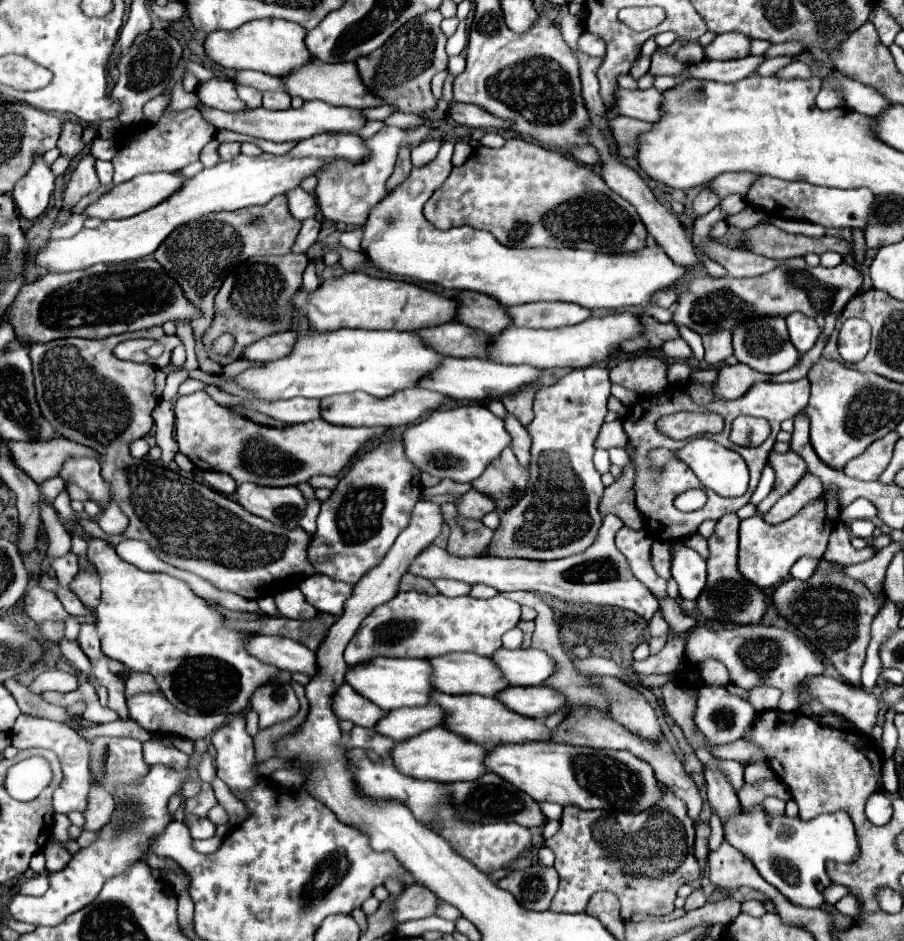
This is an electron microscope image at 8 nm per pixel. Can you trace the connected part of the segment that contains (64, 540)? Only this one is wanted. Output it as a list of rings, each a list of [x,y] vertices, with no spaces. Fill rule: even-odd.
[[[46,500],[40,502],[40,516],[42,516],[44,528],[46,528],[48,538],[50,538],[50,544],[48,544],[46,554],[50,558],[60,558],[60,556],[70,554],[70,540],[72,538],[70,538],[68,530],[64,528],[64,524],[60,522],[58,512]]]

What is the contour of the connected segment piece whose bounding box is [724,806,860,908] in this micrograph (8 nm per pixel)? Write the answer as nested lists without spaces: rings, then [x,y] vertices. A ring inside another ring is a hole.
[[[756,806],[750,812],[742,810],[738,816],[730,818],[724,824],[724,836],[734,848],[738,848],[744,856],[748,856],[754,862],[756,870],[760,872],[760,876],[768,884],[772,884],[776,890],[780,890],[780,894],[784,898],[788,898],[794,906],[802,906],[802,908],[820,908],[824,904],[822,890],[832,884],[826,874],[824,864],[829,861],[852,864],[852,860],[858,860],[858,858],[850,858],[850,856],[854,856],[854,852],[858,852],[858,856],[860,856],[860,844],[856,838],[856,830],[854,830],[854,824],[846,812],[820,814],[818,818],[804,822],[800,818],[788,818],[788,816],[772,818],[772,816],[764,814],[762,806],[760,808]]]

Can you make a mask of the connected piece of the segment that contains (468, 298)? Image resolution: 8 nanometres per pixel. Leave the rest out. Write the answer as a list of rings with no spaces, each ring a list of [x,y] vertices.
[[[464,290],[458,296],[458,300],[462,302],[462,306],[458,310],[456,320],[460,320],[466,326],[488,332],[490,336],[498,336],[498,332],[512,326],[510,314],[506,312],[506,306],[488,294]]]

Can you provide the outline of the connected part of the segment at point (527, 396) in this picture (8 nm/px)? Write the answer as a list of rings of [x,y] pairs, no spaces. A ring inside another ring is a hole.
[[[522,388],[514,394],[508,394],[502,398],[506,410],[510,414],[514,414],[524,426],[530,424],[530,420],[534,418],[534,412],[532,412],[532,400],[534,400],[534,394],[536,394],[536,388]]]

